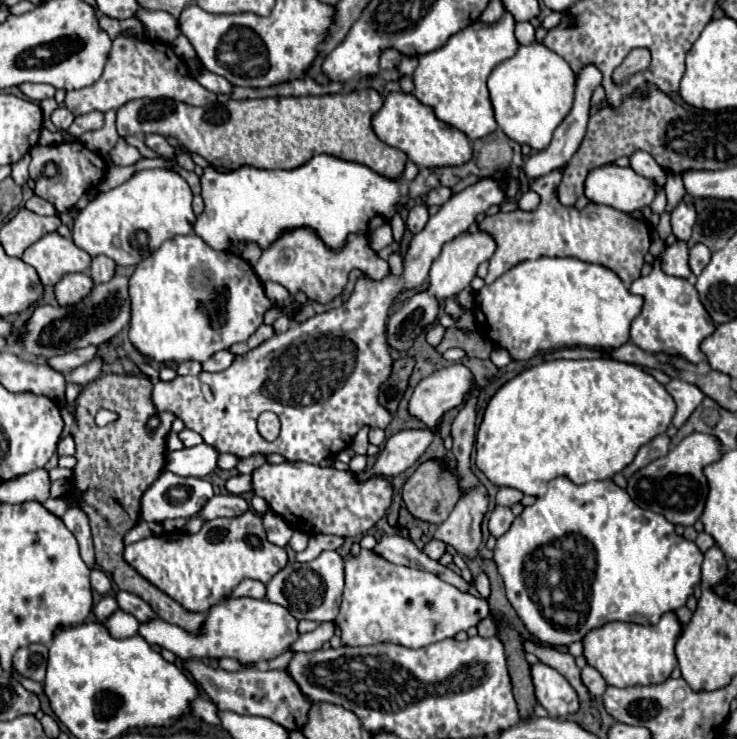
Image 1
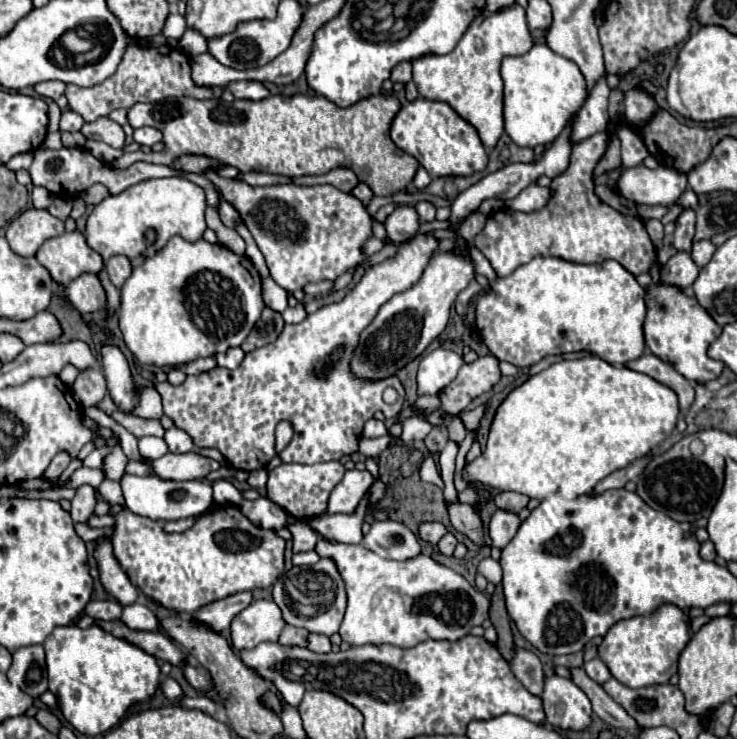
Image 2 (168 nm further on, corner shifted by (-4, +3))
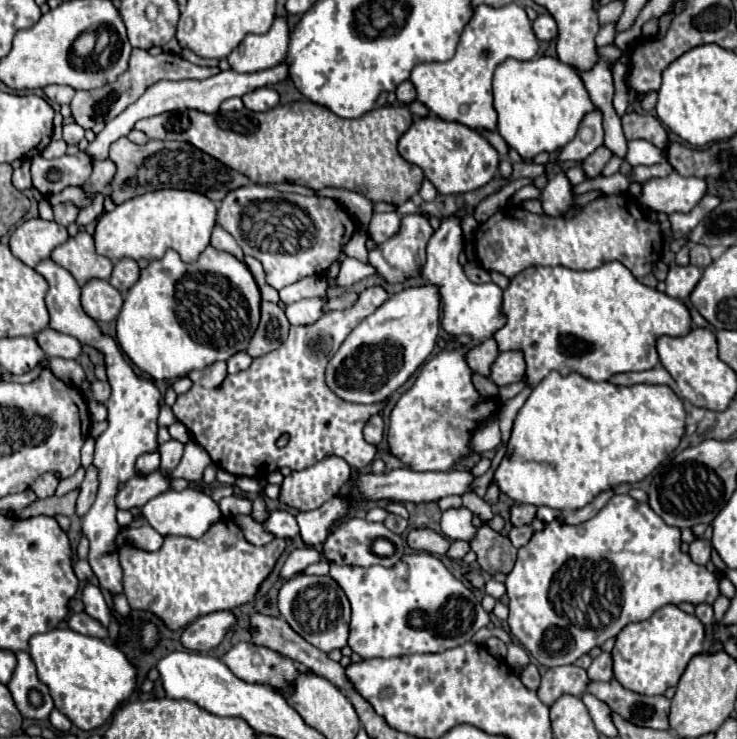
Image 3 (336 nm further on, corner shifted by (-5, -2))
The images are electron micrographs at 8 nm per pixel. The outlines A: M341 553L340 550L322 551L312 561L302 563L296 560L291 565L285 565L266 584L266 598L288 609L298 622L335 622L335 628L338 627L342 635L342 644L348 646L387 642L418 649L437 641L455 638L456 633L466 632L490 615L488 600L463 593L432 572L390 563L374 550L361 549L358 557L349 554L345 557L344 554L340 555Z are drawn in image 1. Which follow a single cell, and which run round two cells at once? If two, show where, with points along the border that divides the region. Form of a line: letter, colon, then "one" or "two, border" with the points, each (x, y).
A: two, border (345, 557), (343, 566), (344, 584), (335, 621)

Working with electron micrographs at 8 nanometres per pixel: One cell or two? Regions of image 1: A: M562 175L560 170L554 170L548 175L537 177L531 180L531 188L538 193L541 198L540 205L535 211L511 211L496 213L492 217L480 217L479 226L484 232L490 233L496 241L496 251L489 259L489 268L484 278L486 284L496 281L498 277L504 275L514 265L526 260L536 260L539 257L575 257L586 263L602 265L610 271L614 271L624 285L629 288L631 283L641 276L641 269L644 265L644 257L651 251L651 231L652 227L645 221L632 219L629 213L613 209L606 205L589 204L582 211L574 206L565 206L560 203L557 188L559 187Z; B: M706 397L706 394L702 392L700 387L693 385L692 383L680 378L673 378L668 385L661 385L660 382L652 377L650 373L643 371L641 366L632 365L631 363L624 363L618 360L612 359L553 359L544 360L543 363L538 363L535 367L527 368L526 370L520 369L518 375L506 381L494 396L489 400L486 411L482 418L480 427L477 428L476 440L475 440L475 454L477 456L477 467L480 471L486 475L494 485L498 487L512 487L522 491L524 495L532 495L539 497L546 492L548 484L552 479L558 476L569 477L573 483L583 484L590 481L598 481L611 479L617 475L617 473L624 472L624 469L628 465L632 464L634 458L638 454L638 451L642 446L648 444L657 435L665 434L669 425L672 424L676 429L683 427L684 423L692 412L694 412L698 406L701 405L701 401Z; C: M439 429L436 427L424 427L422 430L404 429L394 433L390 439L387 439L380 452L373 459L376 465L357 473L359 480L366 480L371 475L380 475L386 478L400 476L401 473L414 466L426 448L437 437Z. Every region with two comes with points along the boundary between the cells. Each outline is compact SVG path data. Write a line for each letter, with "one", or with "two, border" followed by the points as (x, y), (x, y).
A: one
B: two, border (665, 386), (665, 390), (675, 405), (671, 423)
C: one

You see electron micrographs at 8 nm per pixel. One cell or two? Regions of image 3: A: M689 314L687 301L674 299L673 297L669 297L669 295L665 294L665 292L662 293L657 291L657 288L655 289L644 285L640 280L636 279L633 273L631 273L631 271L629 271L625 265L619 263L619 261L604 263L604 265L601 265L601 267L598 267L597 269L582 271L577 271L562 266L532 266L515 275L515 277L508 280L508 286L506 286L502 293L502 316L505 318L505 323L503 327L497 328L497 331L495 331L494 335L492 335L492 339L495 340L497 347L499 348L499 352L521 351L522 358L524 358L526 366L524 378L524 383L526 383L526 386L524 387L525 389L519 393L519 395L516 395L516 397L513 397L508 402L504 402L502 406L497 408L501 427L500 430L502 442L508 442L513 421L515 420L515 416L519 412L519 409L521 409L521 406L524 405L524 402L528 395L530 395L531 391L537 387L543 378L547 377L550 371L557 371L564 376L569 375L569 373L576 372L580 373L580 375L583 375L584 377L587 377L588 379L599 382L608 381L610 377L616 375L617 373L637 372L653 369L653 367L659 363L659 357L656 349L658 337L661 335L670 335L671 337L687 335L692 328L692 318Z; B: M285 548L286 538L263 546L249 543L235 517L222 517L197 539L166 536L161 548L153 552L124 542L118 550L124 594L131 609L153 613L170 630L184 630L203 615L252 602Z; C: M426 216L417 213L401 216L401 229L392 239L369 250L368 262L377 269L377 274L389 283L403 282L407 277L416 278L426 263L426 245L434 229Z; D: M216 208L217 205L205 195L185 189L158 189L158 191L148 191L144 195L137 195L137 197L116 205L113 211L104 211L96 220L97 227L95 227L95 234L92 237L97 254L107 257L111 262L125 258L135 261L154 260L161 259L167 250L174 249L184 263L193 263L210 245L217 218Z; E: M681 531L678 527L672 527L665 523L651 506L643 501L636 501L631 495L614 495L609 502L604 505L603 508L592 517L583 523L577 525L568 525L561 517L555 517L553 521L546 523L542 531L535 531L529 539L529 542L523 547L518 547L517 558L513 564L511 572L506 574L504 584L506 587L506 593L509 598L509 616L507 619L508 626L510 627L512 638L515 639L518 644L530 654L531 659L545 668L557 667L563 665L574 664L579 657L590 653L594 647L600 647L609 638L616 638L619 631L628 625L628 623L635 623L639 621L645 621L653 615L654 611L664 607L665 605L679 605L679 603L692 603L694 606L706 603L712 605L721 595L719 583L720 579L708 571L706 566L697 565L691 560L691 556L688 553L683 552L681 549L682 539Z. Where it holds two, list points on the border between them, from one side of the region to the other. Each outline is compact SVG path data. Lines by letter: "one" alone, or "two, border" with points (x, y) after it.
A: one
B: one
C: one
D: one
E: one

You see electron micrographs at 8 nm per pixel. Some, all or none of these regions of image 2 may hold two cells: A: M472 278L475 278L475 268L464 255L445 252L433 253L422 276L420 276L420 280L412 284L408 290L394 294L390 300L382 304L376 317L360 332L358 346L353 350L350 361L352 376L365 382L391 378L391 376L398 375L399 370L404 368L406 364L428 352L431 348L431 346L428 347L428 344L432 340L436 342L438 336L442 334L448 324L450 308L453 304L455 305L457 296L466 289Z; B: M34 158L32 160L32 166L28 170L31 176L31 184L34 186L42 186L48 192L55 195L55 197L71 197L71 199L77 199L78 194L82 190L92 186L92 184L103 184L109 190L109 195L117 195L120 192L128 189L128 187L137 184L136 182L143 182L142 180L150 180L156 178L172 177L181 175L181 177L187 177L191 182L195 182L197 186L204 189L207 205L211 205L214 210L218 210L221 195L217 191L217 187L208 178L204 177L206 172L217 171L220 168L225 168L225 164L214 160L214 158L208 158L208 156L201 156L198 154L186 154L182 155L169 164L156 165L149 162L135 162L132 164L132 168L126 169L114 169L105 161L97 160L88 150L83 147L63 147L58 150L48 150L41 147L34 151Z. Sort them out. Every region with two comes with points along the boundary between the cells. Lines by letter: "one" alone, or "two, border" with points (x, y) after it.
A: one
B: two, border (169, 167), (199, 174), (203, 177)

